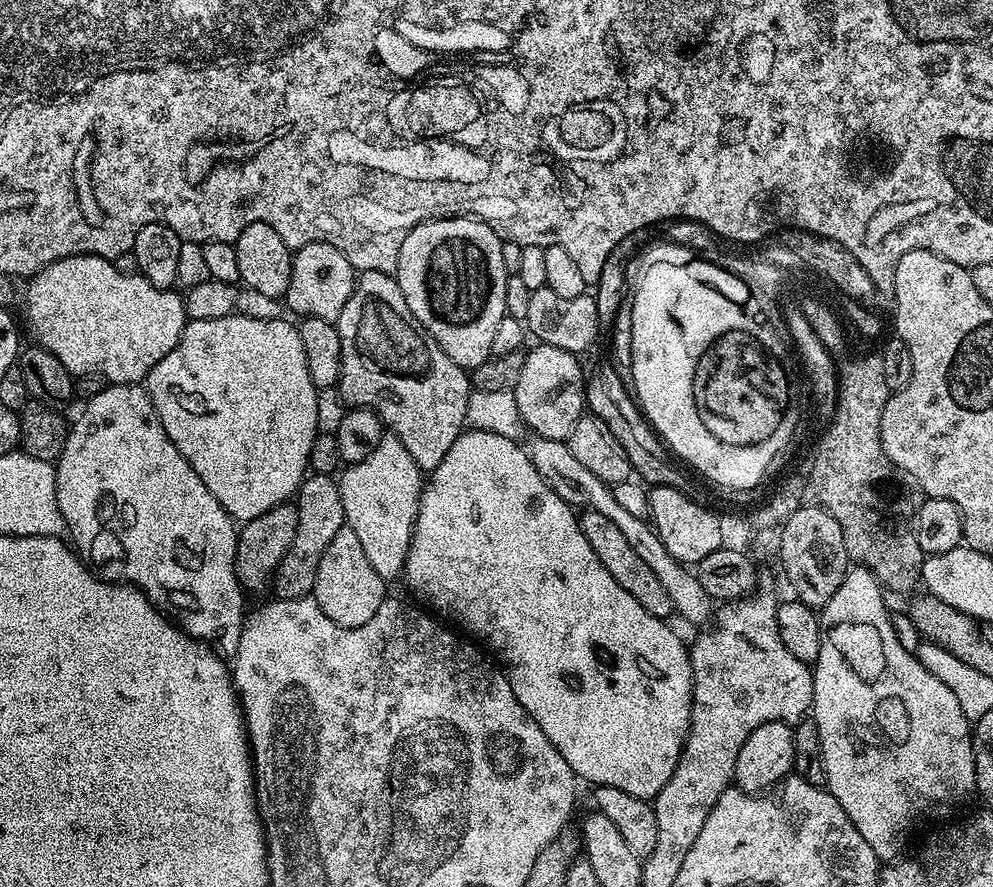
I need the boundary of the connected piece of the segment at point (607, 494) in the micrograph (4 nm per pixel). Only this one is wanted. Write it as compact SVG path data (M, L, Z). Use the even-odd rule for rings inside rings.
M536 436L533 441L530 455L541 478L566 503L577 509L597 512L604 518L610 518L610 522L614 522L614 526L618 526L618 530L622 530L622 535L626 538L626 542L630 542L630 547L638 553L638 558L642 558L642 562L646 562L646 566L650 566L650 570L654 570L658 582L662 582L662 590L666 590L666 594L670 598L673 613L677 617L680 615L688 624L705 623L704 625L707 625L714 616L714 599L702 588L695 571L689 565L679 564L674 558L674 554L670 554L670 550L666 550L662 538L651 523L645 517L630 514L630 510L623 508L622 502L618 502L618 498L614 498L611 487L603 484L594 474L590 474L590 470L586 470L586 466L582 466L582 462L578 462L578 458L574 458L574 454L570 454L565 441L551 440L542 436Z

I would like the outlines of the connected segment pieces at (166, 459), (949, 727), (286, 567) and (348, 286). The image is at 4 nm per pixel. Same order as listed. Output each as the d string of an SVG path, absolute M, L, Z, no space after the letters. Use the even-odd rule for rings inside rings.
M108 384L101 392L94 393L89 398L88 405L81 410L80 417L76 421L74 419L71 421L66 446L62 450L60 459L55 461L55 466L58 510L62 510L67 535L69 537L72 535L71 543L80 559L91 562L93 565L105 564L113 572L113 574L111 573L113 577L139 588L157 608L167 610L169 613L176 612L175 619L193 640L201 641L208 646L217 644L222 651L235 654L246 619L244 596L240 593L242 585L239 578L236 577L238 528L226 509L220 505L218 498L214 498L214 494L210 494L210 490L206 490L206 482L202 482L202 478L198 478L198 474L194 474L190 462L186 462L186 458L182 458L182 454L178 454L178 446L174 446L174 442L170 442L170 438L154 410L152 400L148 397L147 387L140 384Z
M852 566L845 574L842 586L838 586L834 598L830 598L830 602L824 605L819 613L820 649L812 668L814 694L810 716L811 719L816 719L816 736L820 739L820 760L824 763L823 783L826 785L826 790L831 796L838 798L838 806L846 810L850 822L854 822L854 830L858 830L858 834L866 838L870 850L874 850L876 857L882 862L892 862L903 853L900 851L903 850L912 827L923 816L928 816L939 808L952 808L955 804L962 803L968 795L976 792L976 763L972 753L973 725L966 718L966 714L962 714L962 706L958 706L958 698L954 698L953 692L945 684L938 682L938 678L934 678L934 674L930 674L930 670L926 670L926 666L922 666L922 662L918 662L913 653L902 650L902 642L898 642L898 638L894 635L890 608L884 605L883 595L885 596L882 585L877 582L869 568Z
M309 475L300 485L294 503L298 512L298 530L292 549L282 558L274 577L275 595L282 600L311 593L314 578L318 574L318 562L322 562L322 554L326 554L326 546L330 546L330 538L334 538L334 534L338 534L338 530L346 524L340 486L331 475Z
M319 240L295 249L290 270L290 286L286 297L289 313L297 312L297 317L313 316L323 320L335 320L342 314L342 306L350 302L356 288L358 273L350 266L348 253L338 250L332 244Z

